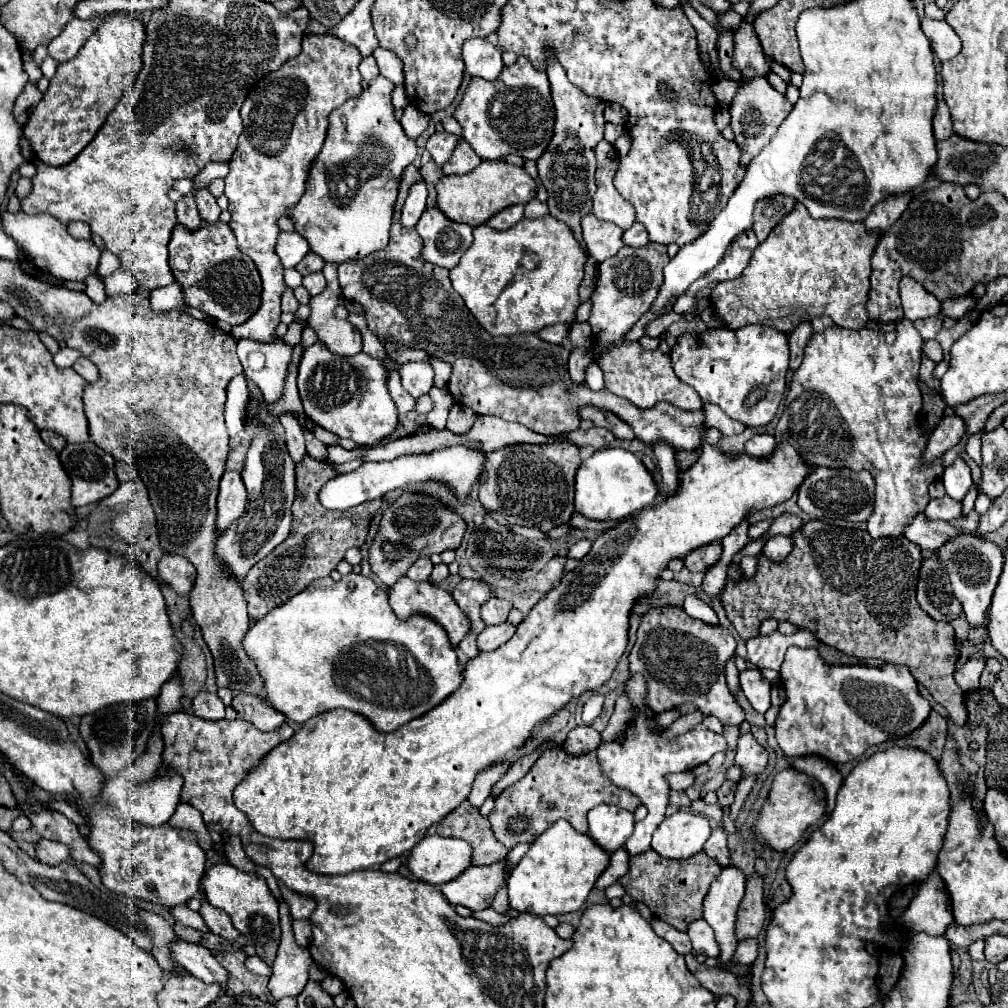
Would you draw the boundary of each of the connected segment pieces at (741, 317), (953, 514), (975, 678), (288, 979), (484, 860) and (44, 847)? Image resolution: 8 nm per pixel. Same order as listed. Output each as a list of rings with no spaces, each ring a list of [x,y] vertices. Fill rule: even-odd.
[[[796,204],[794,210],[780,224],[776,224],[776,228],[772,228],[768,238],[758,244],[744,274],[736,280],[718,282],[714,286],[710,294],[712,308],[728,328],[762,324],[790,334],[804,320],[830,316],[840,328],[862,330],[868,322],[864,302],[868,302],[870,290],[870,258],[878,240],[880,232],[868,230],[864,222],[848,224],[846,220],[816,220],[802,204]]]
[[[944,496],[944,498],[936,498],[936,500],[930,500],[930,504],[926,506],[924,510],[924,516],[928,520],[954,520],[960,516],[960,510],[962,510],[962,504],[952,500],[950,496]]]
[[[970,658],[966,664],[958,666],[954,672],[954,678],[964,693],[980,687],[980,674],[984,670],[982,658]]]
[[[280,902],[280,948],[272,964],[272,976],[268,982],[270,994],[280,1000],[284,996],[298,996],[308,982],[308,968],[312,964],[310,950],[298,946],[292,936],[292,916],[288,904]]]
[[[468,800],[452,810],[440,824],[436,824],[436,834],[462,838],[472,846],[472,864],[474,866],[488,866],[506,858],[508,850],[494,838],[488,818],[482,818],[478,808],[472,808]],[[500,846],[500,858],[498,858]]]
[[[40,838],[36,842],[36,858],[44,864],[60,864],[60,862],[66,862],[70,856],[68,856],[68,846],[62,844],[62,842],[56,842],[56,840],[46,840],[46,838]]]

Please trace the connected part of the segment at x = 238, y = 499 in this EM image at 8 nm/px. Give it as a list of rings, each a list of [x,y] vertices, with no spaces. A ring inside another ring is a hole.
[[[224,472],[220,480],[220,492],[216,502],[216,532],[228,530],[228,526],[244,514],[246,508],[246,488],[240,472]]]

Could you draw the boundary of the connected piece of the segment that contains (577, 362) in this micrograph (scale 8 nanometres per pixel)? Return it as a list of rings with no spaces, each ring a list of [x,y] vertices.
[[[576,348],[568,360],[568,372],[574,384],[584,384],[584,368],[594,362],[594,354],[588,348]]]

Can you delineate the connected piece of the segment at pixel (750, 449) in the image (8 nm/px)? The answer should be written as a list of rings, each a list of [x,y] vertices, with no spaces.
[[[756,434],[746,442],[746,452],[750,456],[766,456],[774,450],[776,440],[772,434]]]

